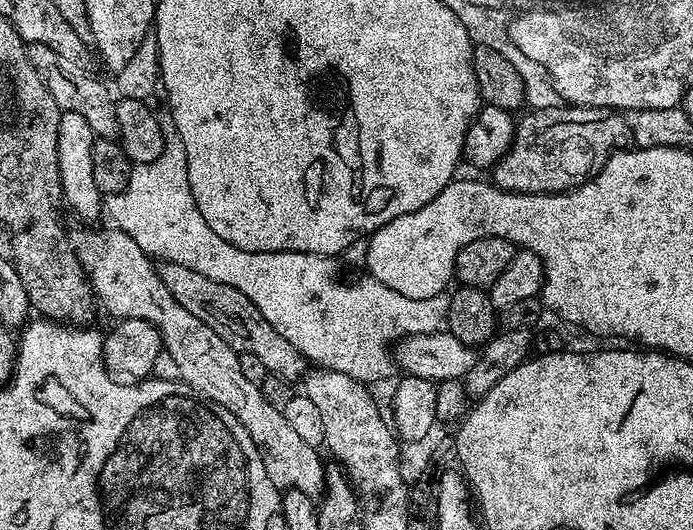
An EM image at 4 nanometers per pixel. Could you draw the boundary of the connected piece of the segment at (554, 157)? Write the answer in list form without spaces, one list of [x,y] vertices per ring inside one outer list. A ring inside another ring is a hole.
[[[533,108],[519,117],[510,150],[491,168],[490,180],[497,189],[506,192],[571,192],[589,183],[606,167],[613,152],[623,149],[629,140],[627,119],[607,108]]]

